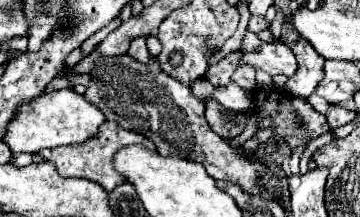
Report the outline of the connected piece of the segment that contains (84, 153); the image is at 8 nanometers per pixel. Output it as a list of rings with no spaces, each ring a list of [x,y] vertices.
[[[104,122],[104,126],[100,126],[100,130],[96,132],[96,138],[90,138],[88,142],[82,142],[82,144],[58,146],[58,148],[52,148],[52,150],[40,150],[38,156],[44,158],[46,162],[52,162],[60,176],[86,178],[86,180],[92,180],[92,182],[104,186],[104,190],[110,192],[120,182],[124,182],[124,178],[112,166],[112,156],[116,154],[116,150],[120,150],[122,146],[128,146],[128,144],[144,144],[150,150],[156,148],[156,146],[152,146],[152,142],[148,142],[148,138],[140,138],[140,134],[120,128],[120,126],[116,126],[116,122]]]

